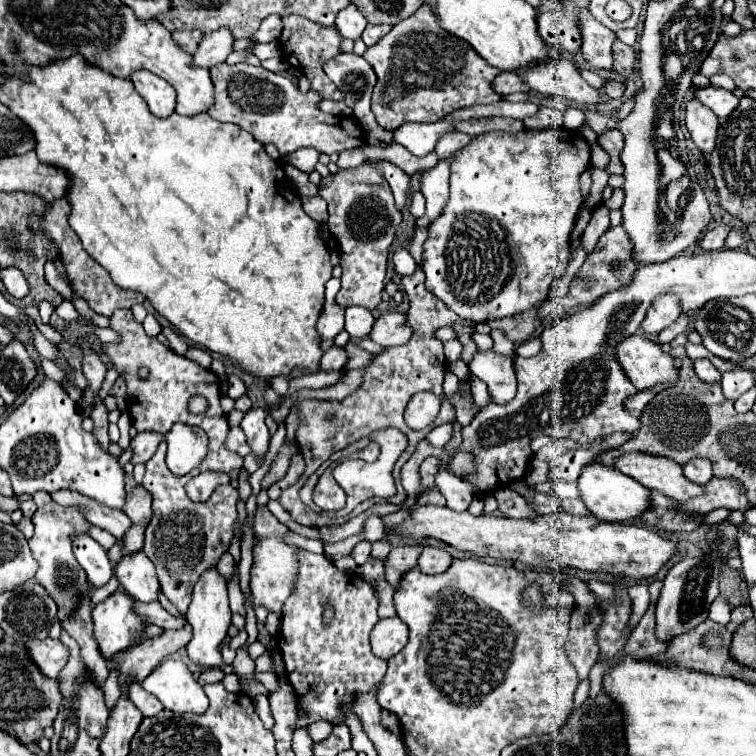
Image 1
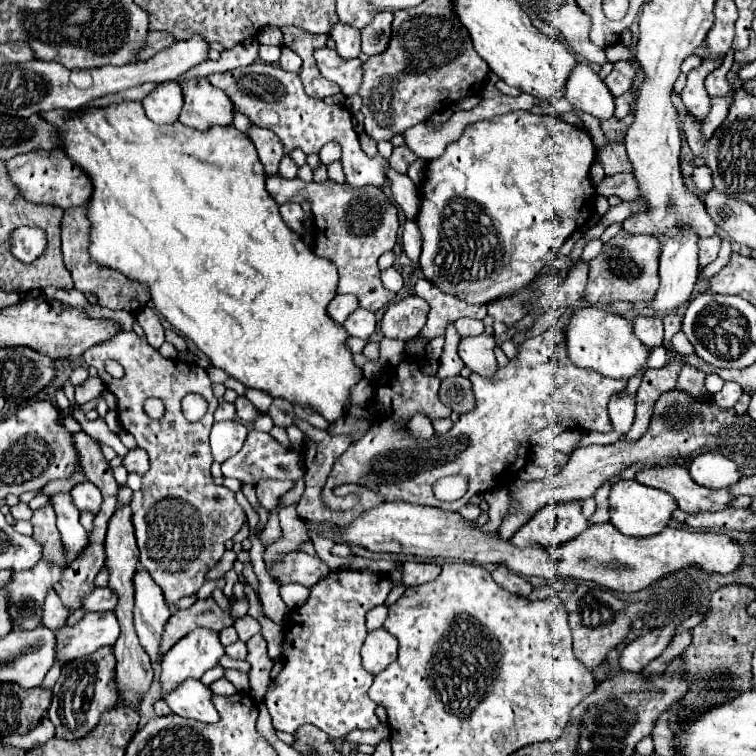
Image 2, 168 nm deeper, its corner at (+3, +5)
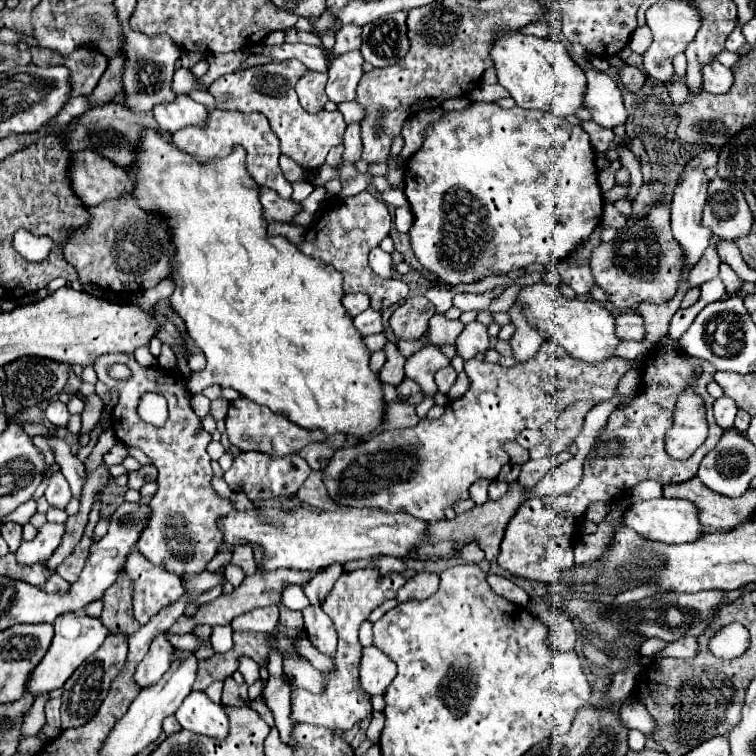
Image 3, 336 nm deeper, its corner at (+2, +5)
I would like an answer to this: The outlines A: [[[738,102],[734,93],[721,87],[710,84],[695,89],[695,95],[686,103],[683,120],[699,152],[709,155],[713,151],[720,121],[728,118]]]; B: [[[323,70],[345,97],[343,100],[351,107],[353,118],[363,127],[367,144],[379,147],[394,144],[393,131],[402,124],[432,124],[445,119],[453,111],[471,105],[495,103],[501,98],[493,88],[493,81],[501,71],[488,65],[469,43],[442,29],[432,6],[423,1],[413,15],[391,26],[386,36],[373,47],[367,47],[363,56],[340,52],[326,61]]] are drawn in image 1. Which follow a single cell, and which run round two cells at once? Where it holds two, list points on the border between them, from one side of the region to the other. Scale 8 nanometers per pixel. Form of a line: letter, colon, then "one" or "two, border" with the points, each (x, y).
A: two, border (694, 96), (705, 104), (720, 120)
B: two, border (363, 56), (376, 78), (370, 96), (371, 113), (381, 127), (392, 132)

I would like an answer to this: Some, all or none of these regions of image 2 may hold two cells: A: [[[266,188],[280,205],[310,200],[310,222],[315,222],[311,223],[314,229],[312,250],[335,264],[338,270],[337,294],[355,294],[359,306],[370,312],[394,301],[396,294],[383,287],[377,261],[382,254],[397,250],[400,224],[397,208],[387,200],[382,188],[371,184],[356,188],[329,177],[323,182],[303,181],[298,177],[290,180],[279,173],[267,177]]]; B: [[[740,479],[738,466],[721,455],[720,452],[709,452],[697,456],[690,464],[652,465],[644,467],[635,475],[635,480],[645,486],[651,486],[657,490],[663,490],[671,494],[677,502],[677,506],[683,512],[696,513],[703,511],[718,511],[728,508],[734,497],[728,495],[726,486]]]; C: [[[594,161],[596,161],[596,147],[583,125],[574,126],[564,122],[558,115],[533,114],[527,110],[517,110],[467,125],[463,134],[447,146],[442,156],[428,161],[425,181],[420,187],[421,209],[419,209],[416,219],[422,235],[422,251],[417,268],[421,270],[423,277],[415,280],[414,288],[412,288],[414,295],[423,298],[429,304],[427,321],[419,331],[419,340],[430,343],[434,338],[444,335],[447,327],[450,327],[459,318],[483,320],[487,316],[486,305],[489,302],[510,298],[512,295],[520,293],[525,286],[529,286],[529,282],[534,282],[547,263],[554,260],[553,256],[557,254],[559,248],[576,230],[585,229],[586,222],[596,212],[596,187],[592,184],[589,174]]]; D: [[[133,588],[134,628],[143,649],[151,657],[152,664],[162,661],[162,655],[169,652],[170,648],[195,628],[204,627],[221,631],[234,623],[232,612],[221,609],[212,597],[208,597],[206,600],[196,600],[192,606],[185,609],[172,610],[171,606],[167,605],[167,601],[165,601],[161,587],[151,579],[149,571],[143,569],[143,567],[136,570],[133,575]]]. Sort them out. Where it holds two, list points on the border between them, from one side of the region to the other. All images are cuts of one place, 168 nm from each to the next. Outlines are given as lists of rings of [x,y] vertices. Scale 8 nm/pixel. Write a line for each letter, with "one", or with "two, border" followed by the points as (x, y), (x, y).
A: one
B: two, border (687, 466), (689, 475), (697, 483), (707, 487), (725, 489)
C: two, border (423, 277), (441, 291), (452, 295), (456, 299), (468, 303), (483, 303), (485, 305)
D: two, border (173, 610), (164, 623), (159, 636), (158, 652), (161, 655)

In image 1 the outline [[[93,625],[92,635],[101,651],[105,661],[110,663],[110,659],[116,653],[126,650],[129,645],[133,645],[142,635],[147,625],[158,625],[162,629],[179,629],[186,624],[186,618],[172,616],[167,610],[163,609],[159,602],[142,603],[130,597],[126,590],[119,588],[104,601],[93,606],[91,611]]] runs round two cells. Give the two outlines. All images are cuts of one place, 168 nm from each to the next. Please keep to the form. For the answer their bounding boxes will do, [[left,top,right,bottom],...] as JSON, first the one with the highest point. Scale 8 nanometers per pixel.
[[92,588,148,661],[133,601,186,629]]

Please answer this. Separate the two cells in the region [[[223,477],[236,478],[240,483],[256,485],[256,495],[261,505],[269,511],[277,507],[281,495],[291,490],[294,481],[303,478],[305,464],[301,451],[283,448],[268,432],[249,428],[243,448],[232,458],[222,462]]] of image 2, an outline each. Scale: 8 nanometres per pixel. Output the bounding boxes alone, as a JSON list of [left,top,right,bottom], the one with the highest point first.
[[222,428,305,485],[256,477,293,511]]

